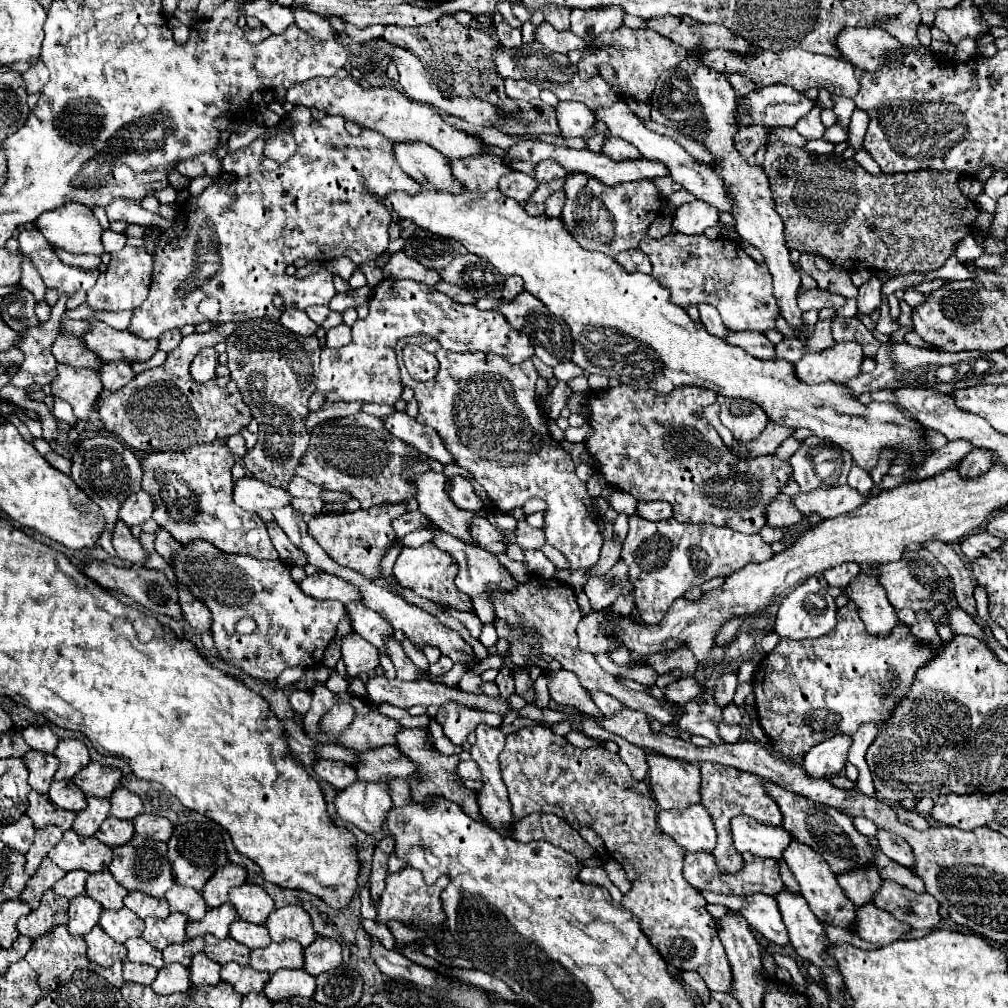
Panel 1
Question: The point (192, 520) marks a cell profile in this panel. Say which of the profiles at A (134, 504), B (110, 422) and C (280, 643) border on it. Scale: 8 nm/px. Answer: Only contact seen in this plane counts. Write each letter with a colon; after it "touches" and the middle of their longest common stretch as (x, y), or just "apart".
A: touches (152, 499)
B: touches (178, 451)
C: touches (229, 552)

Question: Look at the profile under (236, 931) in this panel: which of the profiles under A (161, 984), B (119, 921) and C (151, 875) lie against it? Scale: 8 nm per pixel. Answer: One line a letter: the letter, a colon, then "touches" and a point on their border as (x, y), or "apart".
A: apart
B: apart
C: apart

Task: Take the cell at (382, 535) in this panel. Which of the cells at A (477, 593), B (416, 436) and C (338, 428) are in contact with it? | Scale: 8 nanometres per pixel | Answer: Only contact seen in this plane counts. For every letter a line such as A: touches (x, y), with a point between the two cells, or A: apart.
A: apart
B: apart
C: touches (382, 503)

